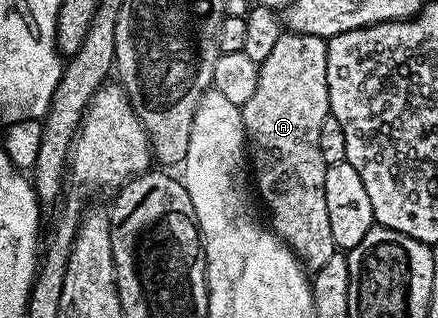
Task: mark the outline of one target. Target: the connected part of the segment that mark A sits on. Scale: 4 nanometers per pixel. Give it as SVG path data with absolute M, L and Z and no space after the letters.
M283 33L280 41L276 41L272 53L264 57L258 68L256 93L252 93L252 97L241 106L248 144L248 167L252 172L252 183L256 188L257 198L264 211L266 206L265 214L274 234L281 237L294 250L295 257L310 273L319 271L336 254L332 229L328 222L328 205L324 201L324 177L327 166L324 157L320 157L320 129L331 115L326 45L327 40L315 35Z

